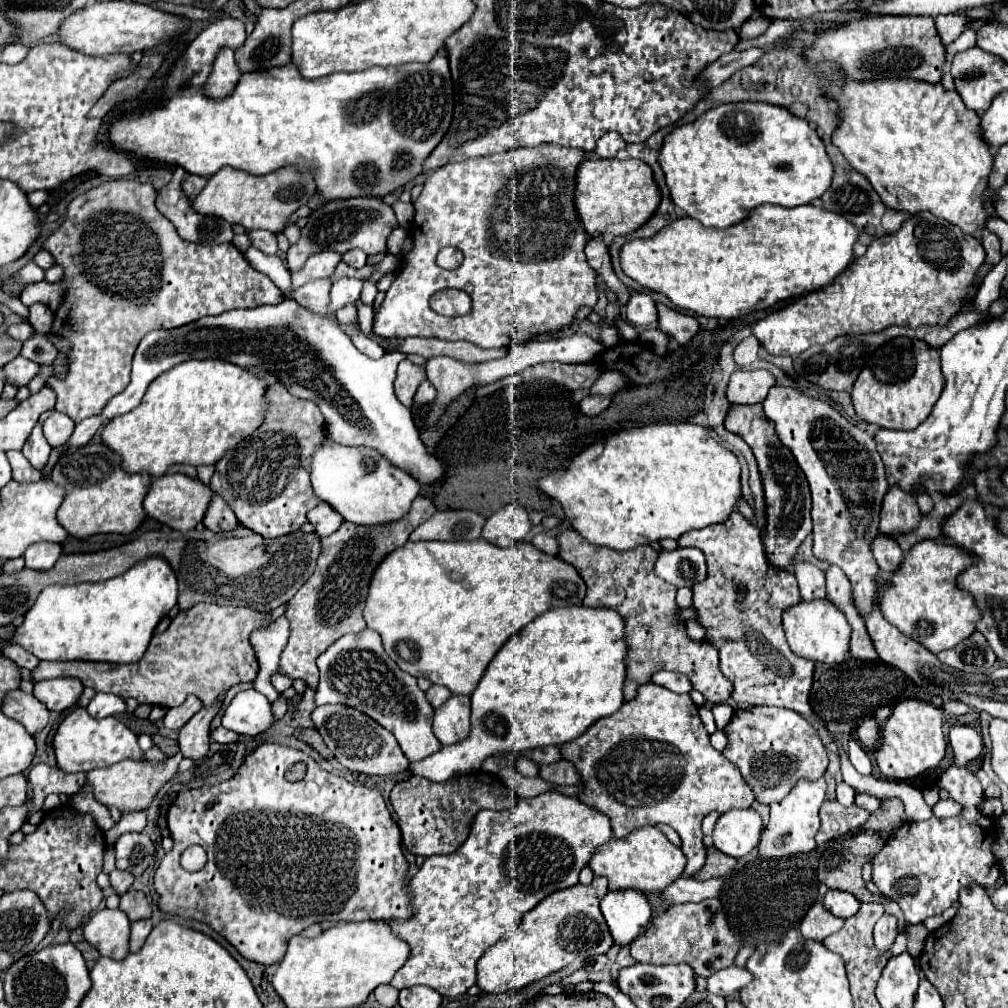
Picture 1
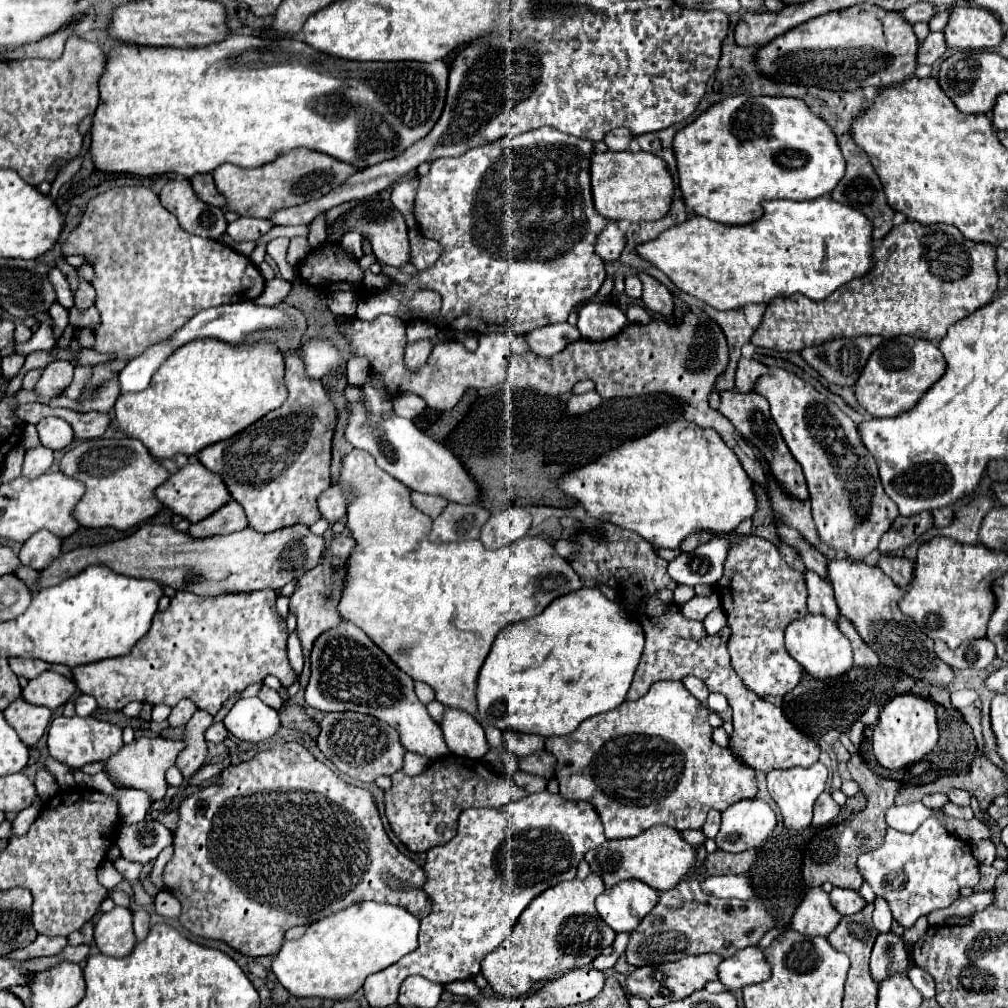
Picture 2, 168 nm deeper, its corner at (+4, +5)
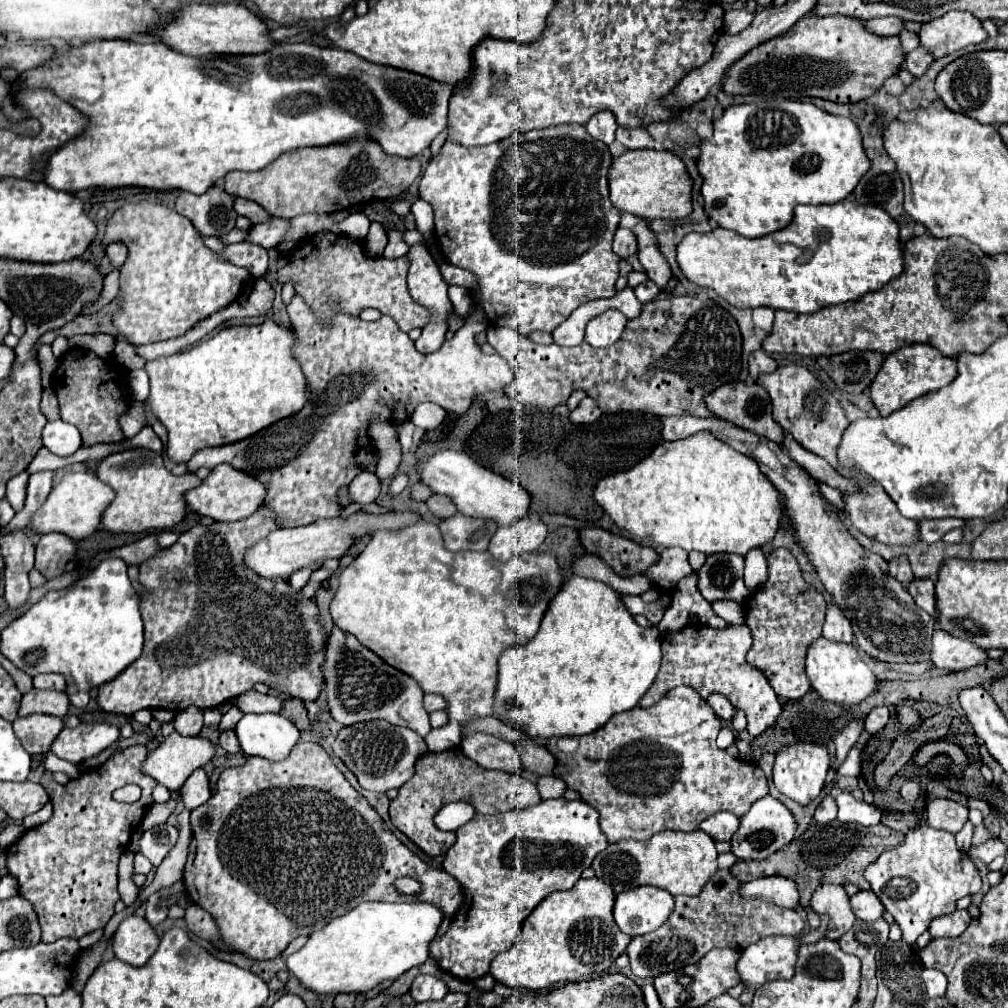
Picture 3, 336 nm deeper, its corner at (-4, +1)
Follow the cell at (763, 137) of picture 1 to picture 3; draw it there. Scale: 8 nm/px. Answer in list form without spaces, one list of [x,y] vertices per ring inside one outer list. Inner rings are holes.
[[[758,101],[758,103],[742,103],[742,105],[732,105],[724,111],[724,115],[720,119],[714,121],[714,137],[706,139],[700,143],[700,159],[698,159],[698,171],[702,175],[702,187],[700,193],[704,197],[704,211],[710,219],[714,219],[720,227],[724,229],[732,229],[744,237],[762,237],[768,233],[774,233],[782,227],[786,227],[792,221],[792,211],[796,205],[800,203],[808,203],[808,205],[822,205],[822,203],[836,203],[846,199],[854,187],[858,185],[858,181],[862,179],[862,175],[870,169],[870,159],[866,157],[864,149],[862,149],[862,139],[860,139],[860,131],[854,125],[854,121],[848,121],[846,117],[838,117],[838,115],[830,115],[822,109],[818,109],[812,103],[798,103],[798,101]]]

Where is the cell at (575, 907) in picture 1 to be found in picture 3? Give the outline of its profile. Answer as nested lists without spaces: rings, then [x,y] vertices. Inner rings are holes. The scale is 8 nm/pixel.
[[[580,879],[574,889],[558,891],[546,897],[522,925],[522,933],[506,953],[494,957],[490,975],[508,987],[526,987],[530,991],[550,989],[604,973],[616,957],[626,951],[630,935],[624,935],[612,919],[614,891],[600,879]]]

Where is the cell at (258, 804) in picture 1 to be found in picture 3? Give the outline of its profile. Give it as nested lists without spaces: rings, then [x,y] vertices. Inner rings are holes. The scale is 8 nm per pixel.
[[[298,743],[294,747],[294,751],[282,759],[282,761],[270,761],[264,757],[250,757],[244,765],[240,767],[230,767],[224,769],[220,779],[218,779],[218,791],[214,797],[210,797],[204,805],[196,807],[192,811],[190,817],[190,827],[192,827],[192,843],[190,843],[190,853],[188,853],[188,861],[186,861],[186,869],[184,869],[184,891],[188,895],[188,899],[202,907],[204,911],[208,911],[218,929],[220,929],[220,939],[222,943],[232,949],[232,953],[242,953],[250,959],[274,959],[278,955],[284,953],[284,949],[288,947],[288,943],[292,939],[296,939],[298,935],[310,935],[322,927],[326,927],[334,917],[340,917],[348,911],[352,911],[354,907],[358,907],[364,901],[400,901],[400,903],[414,903],[414,901],[424,901],[424,903],[432,903],[436,905],[444,917],[450,917],[456,913],[458,903],[462,903],[462,889],[458,885],[458,881],[448,875],[442,869],[434,869],[430,865],[426,865],[418,855],[414,855],[406,845],[402,845],[396,835],[388,829],[388,825],[382,821],[380,827],[380,815],[376,813],[374,807],[370,807],[370,803],[346,781],[346,777],[336,769],[336,765],[330,761],[328,753],[318,745],[318,743]],[[396,877],[414,877],[422,883],[422,893],[420,895],[402,895],[392,887],[392,881]]]

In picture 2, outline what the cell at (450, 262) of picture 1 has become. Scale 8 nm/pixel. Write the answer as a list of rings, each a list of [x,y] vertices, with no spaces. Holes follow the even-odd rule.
[[[410,229],[408,237],[410,237],[410,247],[412,247],[412,263],[416,265],[416,269],[422,271],[422,269],[434,267],[434,263],[438,261],[442,253],[440,243],[422,237],[418,229]]]

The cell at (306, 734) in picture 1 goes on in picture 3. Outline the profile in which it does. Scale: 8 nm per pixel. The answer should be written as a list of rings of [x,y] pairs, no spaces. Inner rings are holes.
[[[288,699],[288,701],[284,701],[284,707],[280,713],[284,717],[288,717],[300,731],[310,731],[310,719],[308,719],[308,711],[304,707],[304,701]]]

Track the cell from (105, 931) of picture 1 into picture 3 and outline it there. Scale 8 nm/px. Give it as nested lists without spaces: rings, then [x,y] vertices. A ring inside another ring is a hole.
[[[130,915],[122,919],[120,927],[112,937],[112,949],[116,959],[134,967],[144,965],[156,951],[160,939],[144,917]]]

